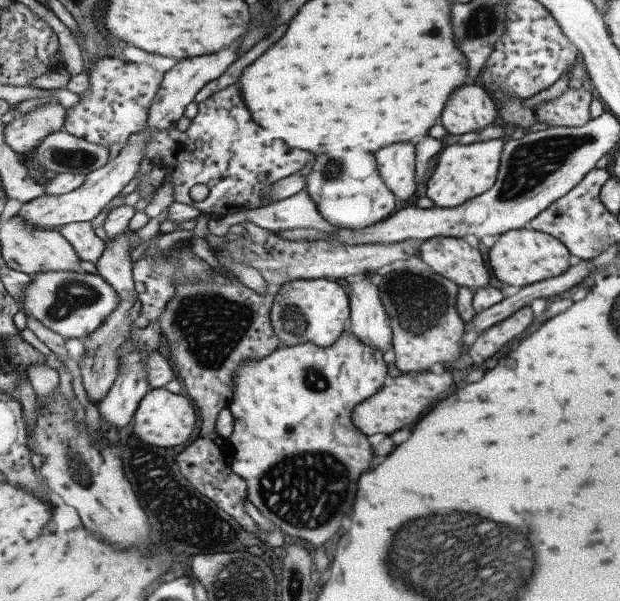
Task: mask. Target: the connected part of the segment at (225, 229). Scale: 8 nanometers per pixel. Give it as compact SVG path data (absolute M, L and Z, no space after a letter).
M306 186L288 198L273 202L270 206L264 206L256 210L240 211L236 214L226 215L222 218L214 217L209 222L209 229L211 230L211 233L216 236L226 236L234 224L240 224L241 222L246 222L246 220L253 222L256 226L274 232L280 230L294 230L294 228L313 228L326 233L331 233L339 229L338 226L330 224L330 222L322 216L316 201L310 196Z

